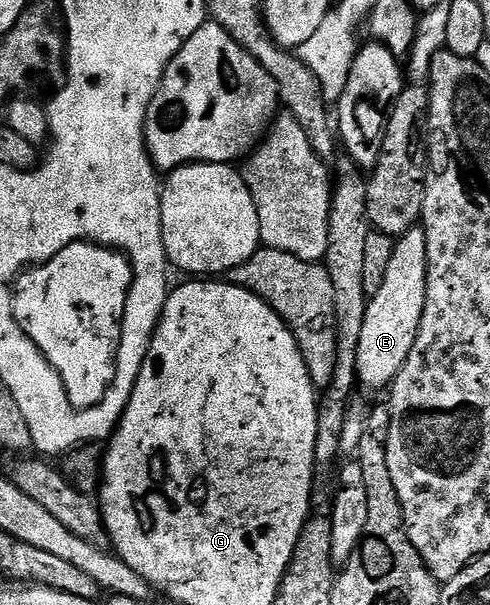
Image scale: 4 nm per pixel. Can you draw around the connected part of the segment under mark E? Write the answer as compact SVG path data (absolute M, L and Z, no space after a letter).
M421 226L409 228L404 235L397 237L392 262L388 262L388 271L384 277L384 286L380 286L374 296L369 297L364 314L364 331L360 333L358 347L358 378L370 388L382 388L394 383L398 371L404 366L408 354L412 354L412 346L416 342L416 334L420 330L420 318L426 305L426 279L428 278L428 242L426 230Z

